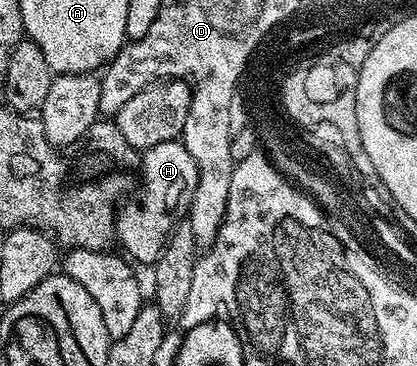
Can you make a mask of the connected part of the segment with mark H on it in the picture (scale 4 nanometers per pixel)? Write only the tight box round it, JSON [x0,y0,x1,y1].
[116,140,200,267]

